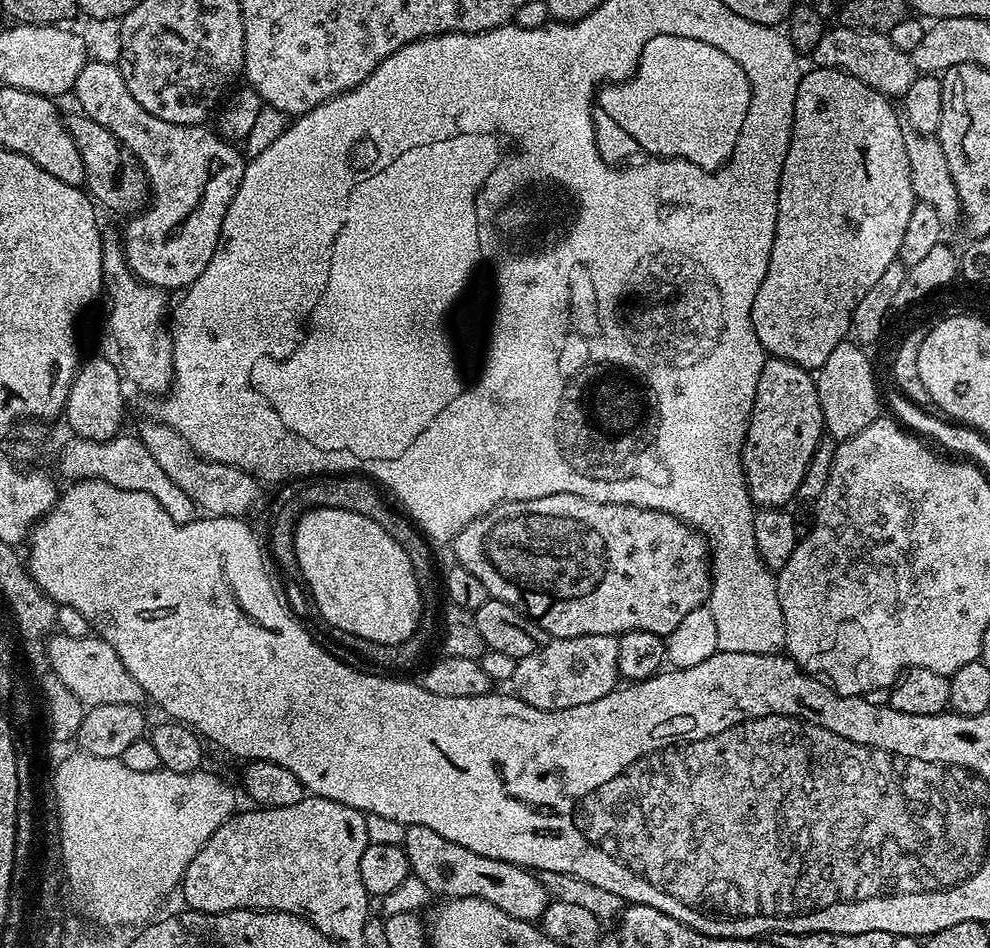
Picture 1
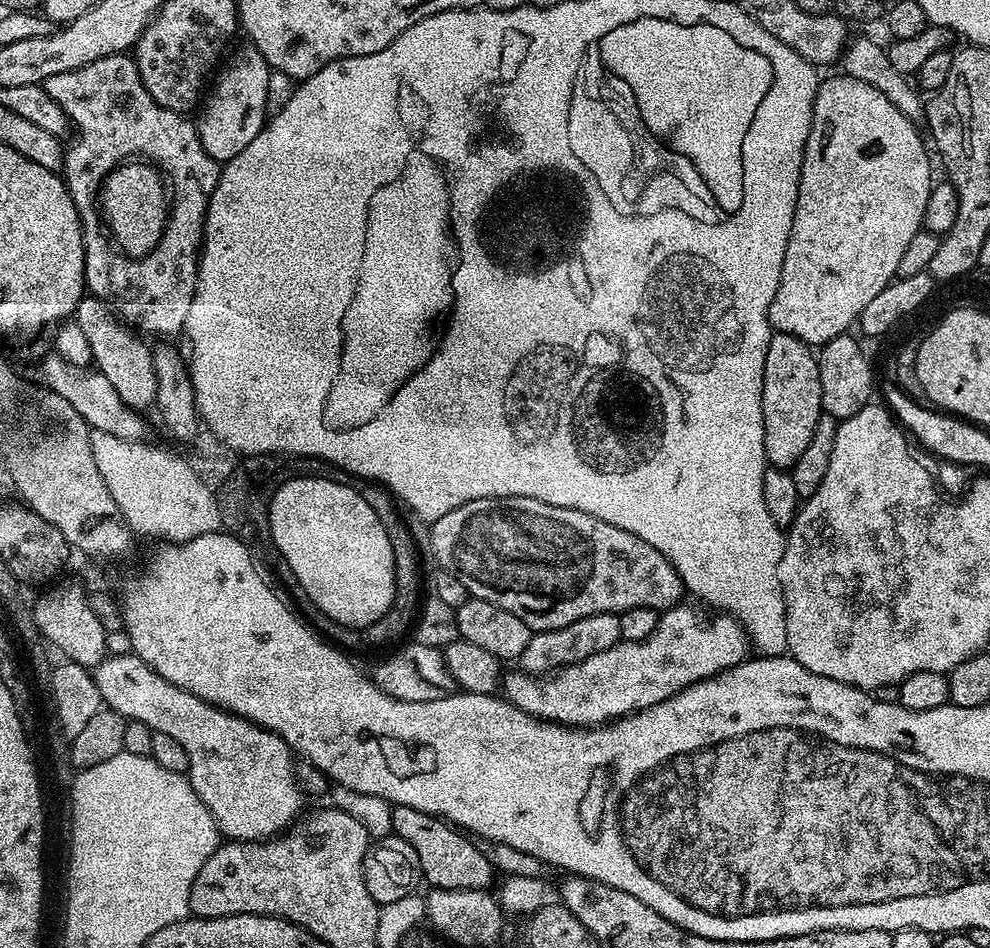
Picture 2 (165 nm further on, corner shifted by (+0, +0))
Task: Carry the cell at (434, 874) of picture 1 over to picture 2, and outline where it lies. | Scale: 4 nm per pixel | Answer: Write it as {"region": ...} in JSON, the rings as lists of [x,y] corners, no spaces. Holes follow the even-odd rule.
{"region":[[[398,804],[391,811],[391,831],[414,846],[414,854],[418,854],[420,863],[420,875],[427,883],[429,880],[433,889],[485,891],[493,887],[491,862],[484,857],[482,849],[471,844],[473,841],[463,831],[449,826],[438,816],[414,810],[410,806]]]}

